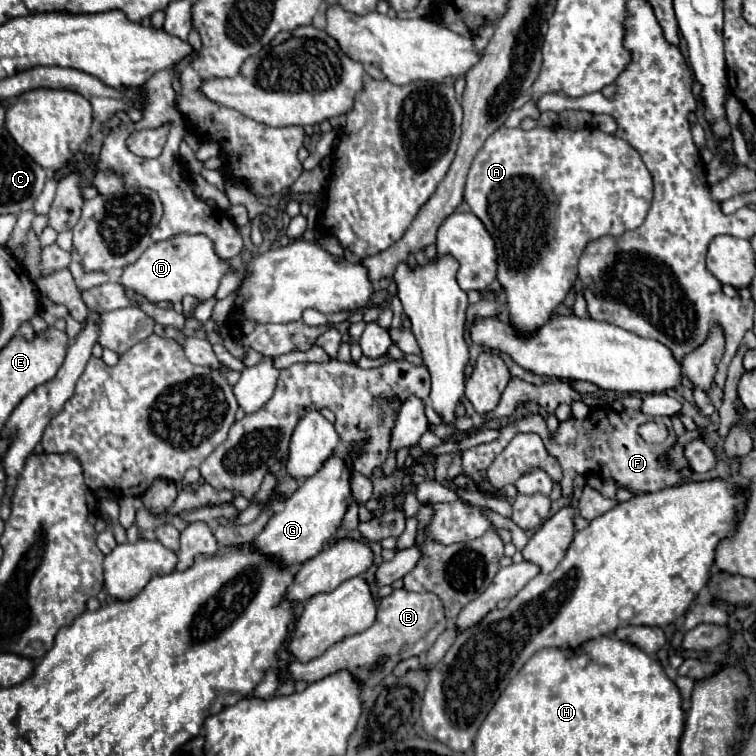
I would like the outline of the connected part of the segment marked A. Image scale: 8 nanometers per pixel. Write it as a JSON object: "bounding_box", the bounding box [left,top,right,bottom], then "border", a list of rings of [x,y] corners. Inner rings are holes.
{"bounding_box":[464,126,652,336],"border":[[[502,126],[484,142],[482,150],[476,154],[468,172],[464,200],[494,238],[498,254],[496,280],[506,292],[508,320],[518,330],[518,334],[528,336],[544,326],[556,308],[564,302],[566,294],[576,282],[578,258],[590,240],[606,234],[618,236],[626,230],[638,228],[644,222],[648,206],[652,204],[652,178],[634,148],[612,134],[604,134],[596,126],[574,132],[560,126],[534,128],[528,132],[522,128]]]}

